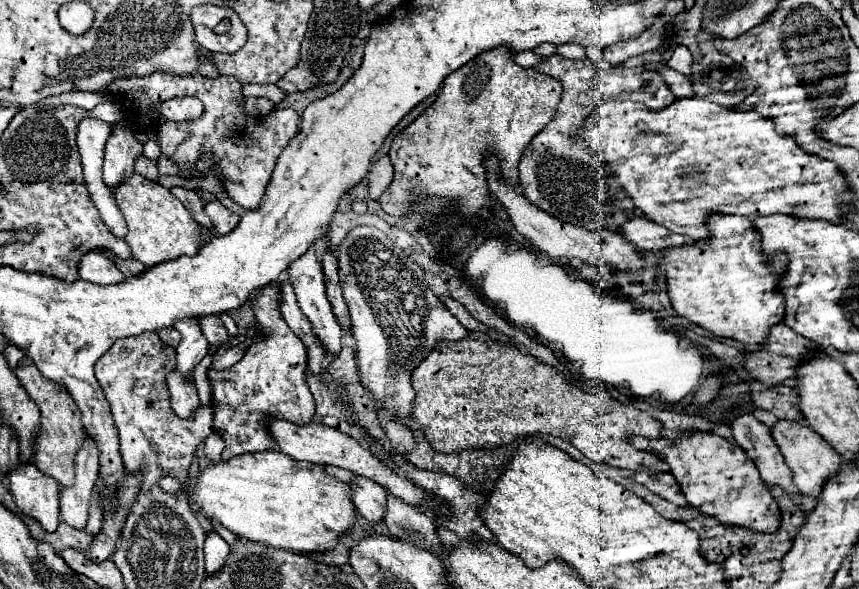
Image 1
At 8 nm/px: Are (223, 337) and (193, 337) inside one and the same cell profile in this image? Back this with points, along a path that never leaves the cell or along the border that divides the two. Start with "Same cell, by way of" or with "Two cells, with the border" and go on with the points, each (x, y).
Two cells, with the border (198, 319), (201, 330), (203, 331), (205, 338), (207, 338), (207, 340), (209, 341), (210, 347), (212, 349)

